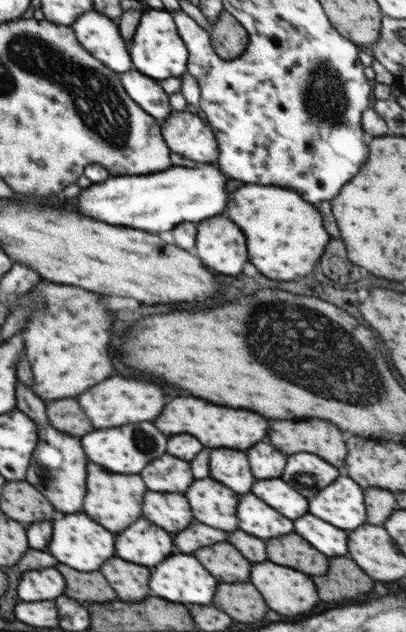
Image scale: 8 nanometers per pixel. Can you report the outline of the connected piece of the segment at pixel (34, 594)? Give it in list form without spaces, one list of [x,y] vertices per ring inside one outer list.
[[[56,568],[30,570],[18,584],[18,596],[24,602],[54,600],[64,592],[64,578]]]

